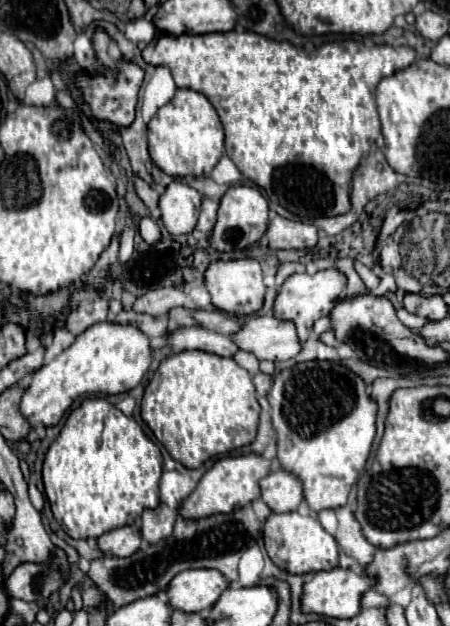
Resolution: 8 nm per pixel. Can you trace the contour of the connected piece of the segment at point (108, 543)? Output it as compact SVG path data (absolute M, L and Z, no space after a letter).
M122 526L118 530L110 530L98 538L98 548L110 556L132 556L142 544L138 526Z

